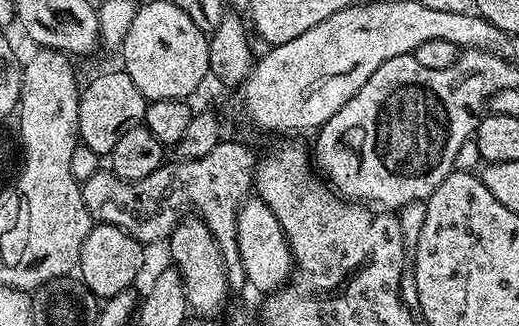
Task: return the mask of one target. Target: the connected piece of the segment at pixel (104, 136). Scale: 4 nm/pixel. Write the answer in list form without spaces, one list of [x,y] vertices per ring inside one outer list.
[[[122,68],[107,70],[99,74],[91,83],[84,85],[79,91],[79,141],[82,145],[93,148],[101,156],[110,155],[111,149],[121,140],[121,135],[129,132],[129,128],[137,128],[143,125],[145,108],[148,99],[129,80],[127,71]]]

